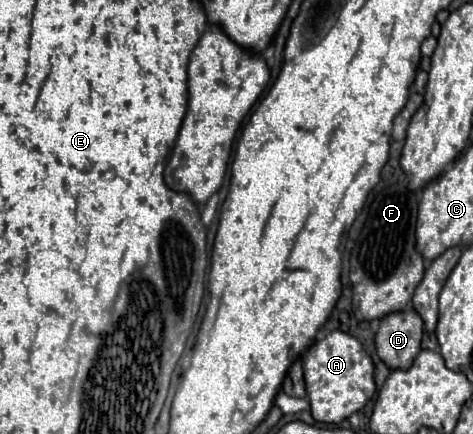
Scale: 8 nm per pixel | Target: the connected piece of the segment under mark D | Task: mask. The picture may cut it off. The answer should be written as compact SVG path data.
M410 311L390 313L380 321L376 333L376 353L388 369L408 369L420 353L424 323L420 315Z

